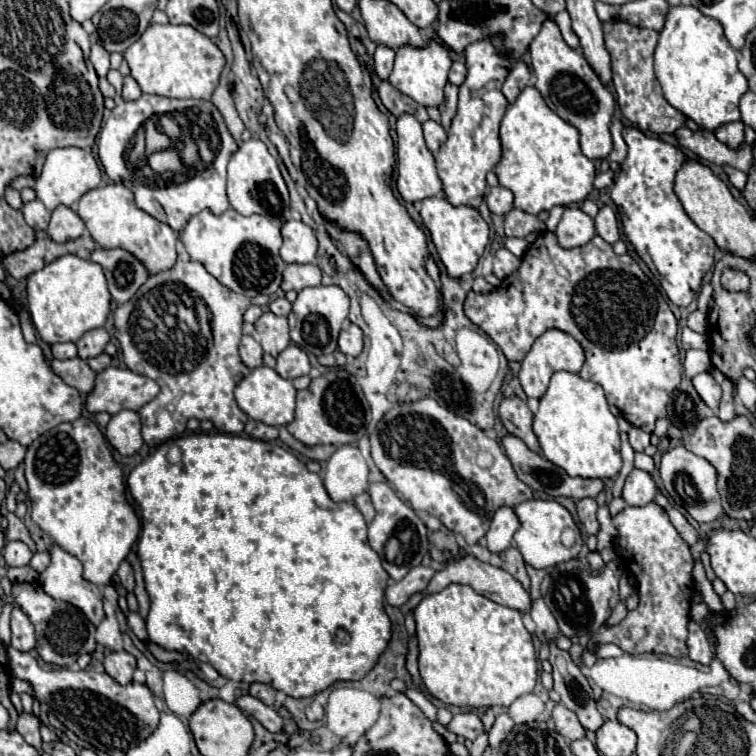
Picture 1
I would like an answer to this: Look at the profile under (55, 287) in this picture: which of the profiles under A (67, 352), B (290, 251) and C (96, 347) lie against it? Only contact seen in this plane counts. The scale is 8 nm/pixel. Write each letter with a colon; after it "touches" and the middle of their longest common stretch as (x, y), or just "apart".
A: touches (63, 342)
B: apart
C: touches (89, 330)

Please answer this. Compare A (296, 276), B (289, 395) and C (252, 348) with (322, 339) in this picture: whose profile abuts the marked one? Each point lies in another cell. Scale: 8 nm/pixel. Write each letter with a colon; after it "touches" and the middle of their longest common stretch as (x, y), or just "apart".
A: touches (309, 286)
B: apart
C: apart

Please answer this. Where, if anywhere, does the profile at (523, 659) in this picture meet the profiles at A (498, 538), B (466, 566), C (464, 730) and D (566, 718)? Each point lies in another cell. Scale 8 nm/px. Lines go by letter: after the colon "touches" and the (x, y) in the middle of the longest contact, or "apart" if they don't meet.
A: apart
B: touches (478, 593)
C: touches (465, 709)
D: apart

